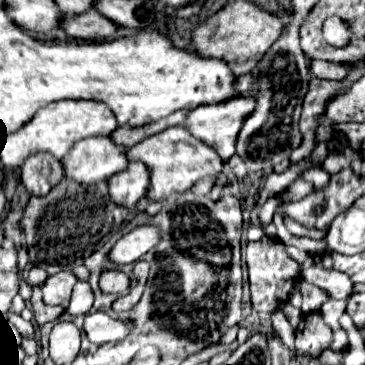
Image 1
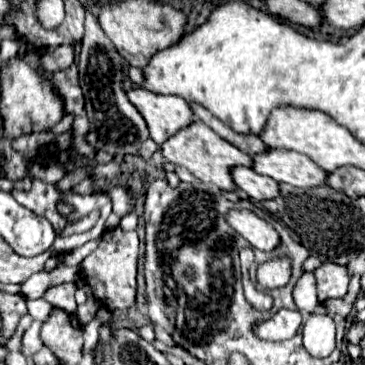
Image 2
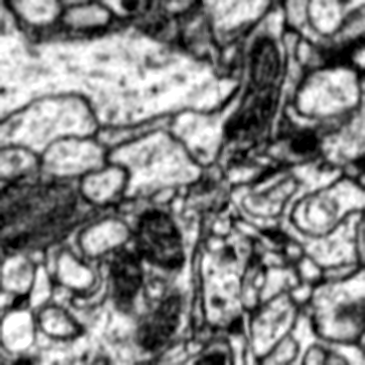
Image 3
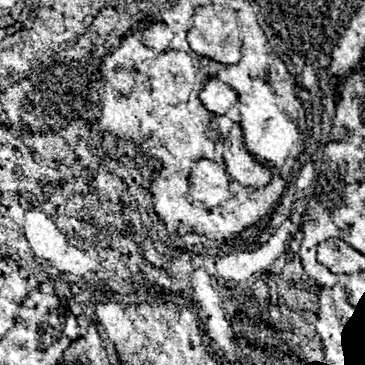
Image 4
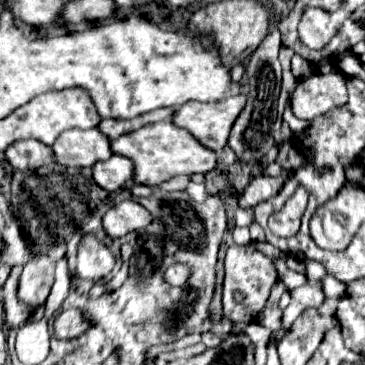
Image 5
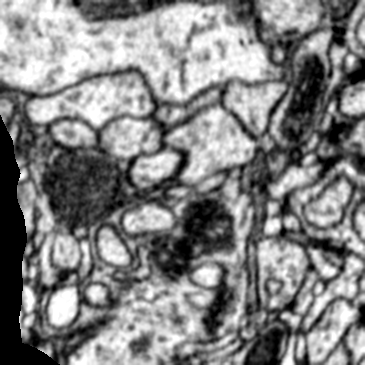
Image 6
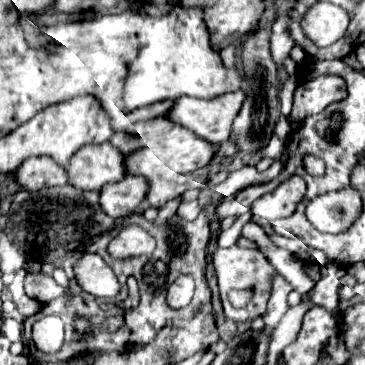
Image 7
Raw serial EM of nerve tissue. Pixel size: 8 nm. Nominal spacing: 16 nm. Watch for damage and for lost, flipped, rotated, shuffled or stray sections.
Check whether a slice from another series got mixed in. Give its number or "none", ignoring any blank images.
4

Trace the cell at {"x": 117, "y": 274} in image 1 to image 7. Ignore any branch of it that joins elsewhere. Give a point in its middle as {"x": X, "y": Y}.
{"x": 95, "y": 276}

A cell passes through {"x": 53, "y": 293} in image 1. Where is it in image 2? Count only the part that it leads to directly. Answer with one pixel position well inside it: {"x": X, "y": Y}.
{"x": 332, "y": 279}

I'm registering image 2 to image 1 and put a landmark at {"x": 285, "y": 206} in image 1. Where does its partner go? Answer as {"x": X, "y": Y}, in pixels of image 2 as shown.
{"x": 99, "y": 198}

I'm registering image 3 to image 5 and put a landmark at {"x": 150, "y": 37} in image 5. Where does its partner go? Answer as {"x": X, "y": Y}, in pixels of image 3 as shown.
{"x": 144, "y": 48}

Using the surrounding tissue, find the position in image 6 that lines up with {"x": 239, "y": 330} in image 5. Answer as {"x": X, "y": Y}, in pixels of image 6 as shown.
{"x": 275, "y": 317}

